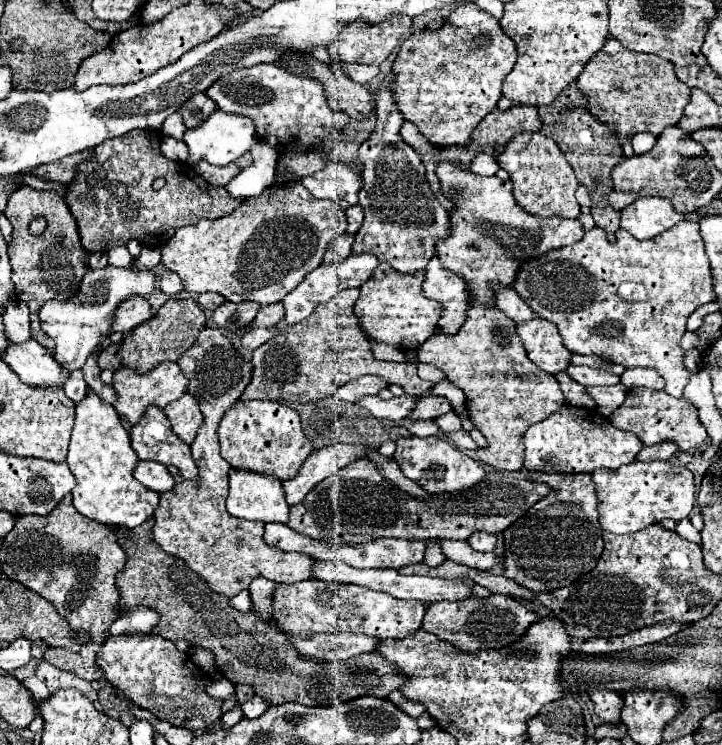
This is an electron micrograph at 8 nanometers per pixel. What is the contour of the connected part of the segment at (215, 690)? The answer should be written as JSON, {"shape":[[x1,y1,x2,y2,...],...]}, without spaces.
{"shape":[[221,678,221,680,207,686,207,694,213,698,221,698,221,700,227,700,233,692,235,692,235,688,227,678]]}

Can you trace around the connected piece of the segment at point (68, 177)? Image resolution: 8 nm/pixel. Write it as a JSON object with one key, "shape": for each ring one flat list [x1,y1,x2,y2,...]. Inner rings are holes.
{"shape":[[83,150,81,154,69,154,57,162,41,164,35,174,43,180,55,180,61,184,69,184,77,174,77,166,81,162,89,162,91,158,93,158,93,150]]}

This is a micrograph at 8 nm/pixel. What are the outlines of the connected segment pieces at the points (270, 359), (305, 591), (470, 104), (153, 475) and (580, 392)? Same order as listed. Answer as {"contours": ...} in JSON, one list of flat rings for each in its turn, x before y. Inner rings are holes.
{"contours":[[[357,288,343,290,329,302,317,304,313,314,305,318,305,322,285,326,269,342,253,350,253,378,245,388,241,400,259,398,259,400,313,402,335,394,339,386,357,380,365,374,381,376,390,384,403,386,403,390,411,396,419,396,425,390,433,388,433,382,419,378,414,363,387,362,373,358,371,342,363,334,353,314,355,298,357,298]],[[305,580,295,584,279,584,273,604,273,620,283,628,283,632,297,636,311,636,317,632,355,632,375,638,405,638,419,630,425,604,421,602,401,602,385,592,365,590,355,584,335,584,323,580]],[[461,2,453,14,443,22,443,28,437,32,421,30,409,36,393,60,393,100,397,110,403,114,405,120,413,122,417,130,435,146,467,146,471,142,471,134,477,124,497,108,501,100,501,84,513,62,517,58,515,42,501,30,499,20,483,10,477,10,473,2]],[[141,460,137,464,135,478,143,486,147,486,149,490,155,490,155,492,169,492,169,490,175,488,175,480,173,480,171,472,167,470,165,464,159,464,159,462]],[[559,372,555,374,557,382,561,384,561,390,565,394,565,400,573,406,581,406,581,408,595,408,595,404,591,402,591,398,585,394,585,386,577,384,567,372]]]}

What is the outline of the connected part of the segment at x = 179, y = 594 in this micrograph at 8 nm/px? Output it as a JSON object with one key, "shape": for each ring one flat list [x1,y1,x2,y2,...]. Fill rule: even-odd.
{"shape":[[153,518,149,522,145,522,145,526,137,526,137,530,125,530,123,526,111,526,111,528,117,536,119,546,127,554,125,570,121,574,117,574,117,586,121,592,121,608,127,610,129,606,139,606,139,604,153,606,161,616,159,626,157,626,157,630,153,630,153,634,161,634,163,638,173,640,173,642,187,640,187,642,191,642,191,646,199,644,199,646,211,650,217,656,219,670,233,684,251,684,255,688,255,694,263,696,271,706,283,704,283,702,299,702,305,706,325,706,325,704,343,702,343,700,347,702,357,696,387,698,393,690,397,690,401,686,401,676,397,674,397,668,389,660,381,658,375,652,353,656,345,662,313,660,313,658,299,654,279,630,275,630,269,622,261,622,253,612,237,614,237,610,233,610,227,604,229,600,221,598,219,594,209,590,205,586,205,582,201,578,197,578,197,574,193,574,193,570,189,570,189,566,185,566,185,562,181,562,179,558,173,558,161,550,161,546,151,536]]}

